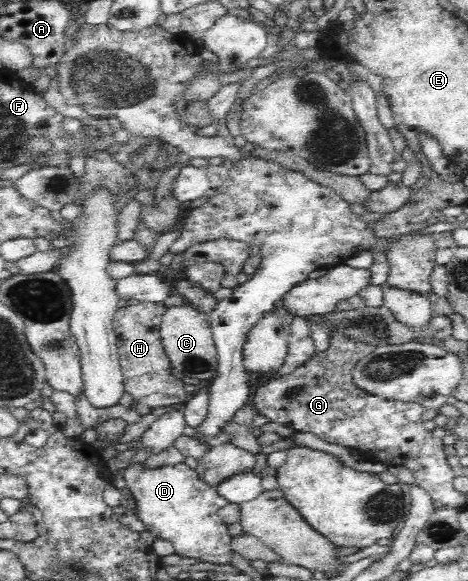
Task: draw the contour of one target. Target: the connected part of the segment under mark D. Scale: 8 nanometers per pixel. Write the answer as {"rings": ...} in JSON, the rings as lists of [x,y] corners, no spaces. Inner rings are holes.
{"rings":[[[185,463],[165,465],[154,469],[144,469],[141,464],[129,466],[123,473],[126,487],[132,492],[136,500],[136,514],[140,523],[156,539],[169,540],[174,544],[174,553],[178,561],[184,558],[195,558],[211,564],[231,564],[232,537],[229,535],[228,526],[217,514],[220,508],[227,506],[229,502],[221,496],[216,487],[210,487],[199,478],[199,473]]]}

